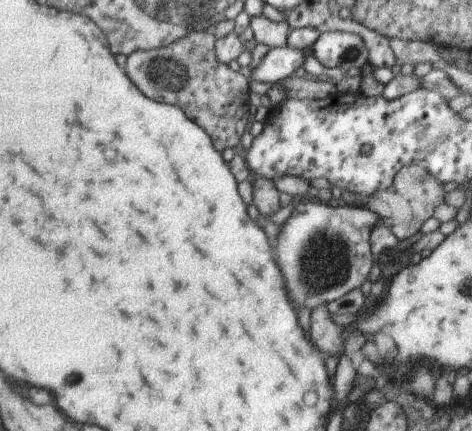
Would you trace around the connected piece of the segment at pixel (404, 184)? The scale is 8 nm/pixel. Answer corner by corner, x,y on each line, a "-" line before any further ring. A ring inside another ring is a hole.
415,164
403,166
393,176
391,187
405,198
412,213
407,223
395,223
390,227
398,241
403,241
409,239
427,217
432,217
433,209
443,203
443,189
430,172

